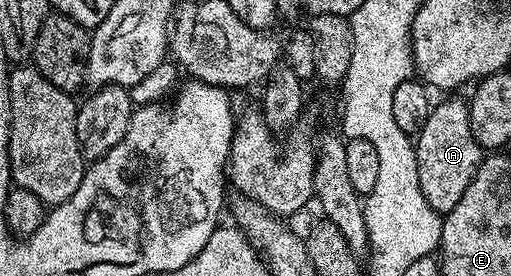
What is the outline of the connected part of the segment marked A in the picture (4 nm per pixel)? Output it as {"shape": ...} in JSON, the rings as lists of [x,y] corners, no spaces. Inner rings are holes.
{"shape":[[[447,96],[444,102],[436,101],[432,105],[429,112],[429,120],[425,120],[425,128],[421,128],[421,132],[414,139],[415,143],[415,159],[417,160],[417,176],[421,180],[421,192],[425,192],[425,200],[429,200],[429,204],[433,209],[439,213],[440,216],[453,212],[453,207],[461,201],[461,196],[465,196],[465,188],[469,188],[469,184],[473,180],[473,176],[477,172],[477,168],[483,163],[485,157],[485,151],[482,146],[477,144],[477,140],[473,136],[473,128],[471,127],[471,108],[466,101],[463,102],[459,98],[449,98],[453,96]]]}

